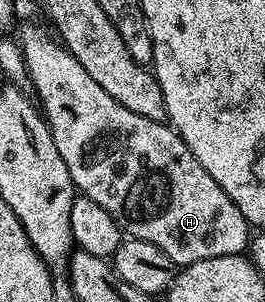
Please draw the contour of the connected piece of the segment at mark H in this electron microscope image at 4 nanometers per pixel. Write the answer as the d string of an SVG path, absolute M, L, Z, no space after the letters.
M27 26L17 34L17 41L31 77L34 97L47 119L53 144L57 144L65 168L69 168L76 191L101 204L101 208L113 216L119 229L130 237L157 244L176 267L182 268L197 260L213 260L217 256L243 254L249 246L249 227L245 216L241 216L241 208L237 208L237 204L225 196L225 188L221 188L221 184L197 164L197 156L189 152L178 132L172 130L166 121L137 116L137 112L129 112L129 108L117 104L117 100L113 100L113 96L109 96L109 92L105 92L85 68L81 68L66 46L48 34L39 26Z

